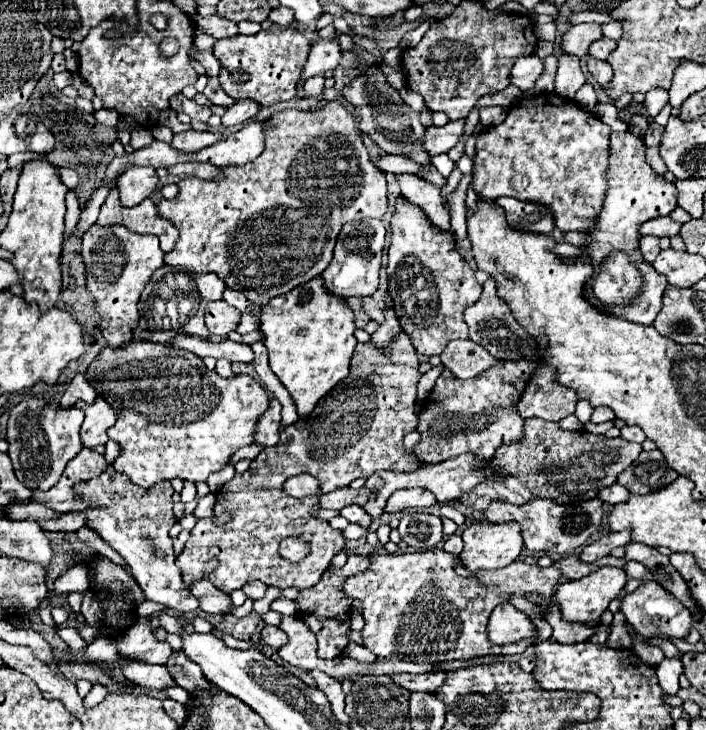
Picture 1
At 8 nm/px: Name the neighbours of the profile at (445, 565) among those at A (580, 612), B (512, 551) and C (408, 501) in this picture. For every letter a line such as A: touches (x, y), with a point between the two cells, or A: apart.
A: touches (584, 575)
B: touches (495, 569)
C: apart

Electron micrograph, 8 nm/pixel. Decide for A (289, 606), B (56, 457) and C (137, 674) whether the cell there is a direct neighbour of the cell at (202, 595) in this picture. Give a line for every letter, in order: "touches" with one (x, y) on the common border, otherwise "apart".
A: apart
B: apart
C: apart

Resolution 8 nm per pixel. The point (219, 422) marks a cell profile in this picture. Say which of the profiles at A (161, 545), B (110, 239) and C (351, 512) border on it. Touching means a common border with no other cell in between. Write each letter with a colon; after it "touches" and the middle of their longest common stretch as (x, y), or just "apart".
A: touches (135, 483)
B: touches (119, 346)
C: apart

